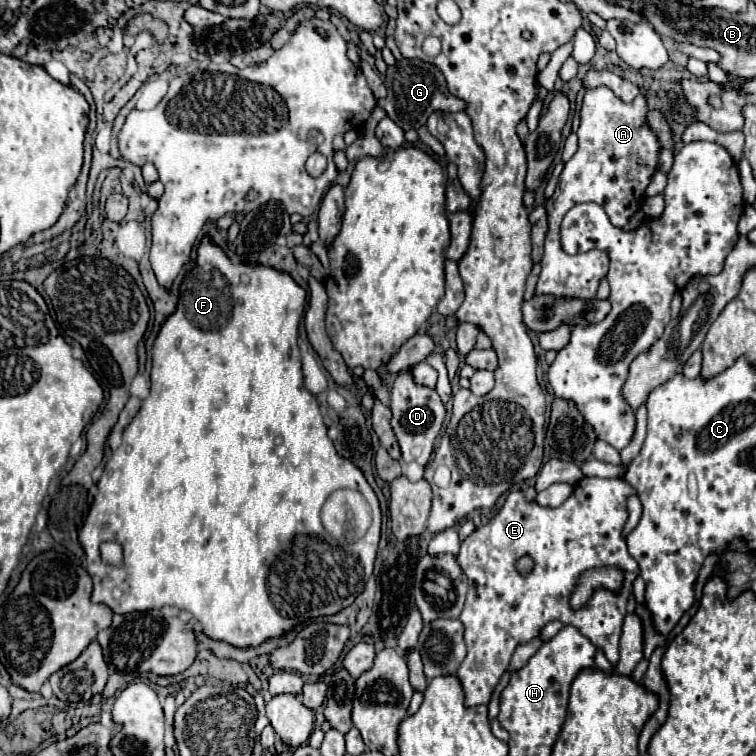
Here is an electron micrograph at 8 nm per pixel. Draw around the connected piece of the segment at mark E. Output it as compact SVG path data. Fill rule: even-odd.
M581 478L575 484L573 494L559 508L541 508L535 502L527 502L523 492L515 490L507 494L503 508L489 524L477 528L461 544L457 564L467 576L469 592L459 616L465 626L467 656L457 678L465 692L465 706L489 704L491 692L507 670L513 650L519 644L537 638L541 628L551 620L573 624L585 638L603 650L613 666L619 662L615 666L617 674L629 676L633 672L643 658L643 630L637 616L625 618L625 608L633 592L633 582L639 576L639 564L627 552L621 530L629 516L627 498L635 494L637 490L625 478ZM527 554L535 560L535 568L523 578L517 574L515 562ZM607 564L615 564L627 572L621 596L599 592L599 596L591 598L591 606L571 612L571 608L567 608L567 596L571 594L571 588L575 588L579 572Z

